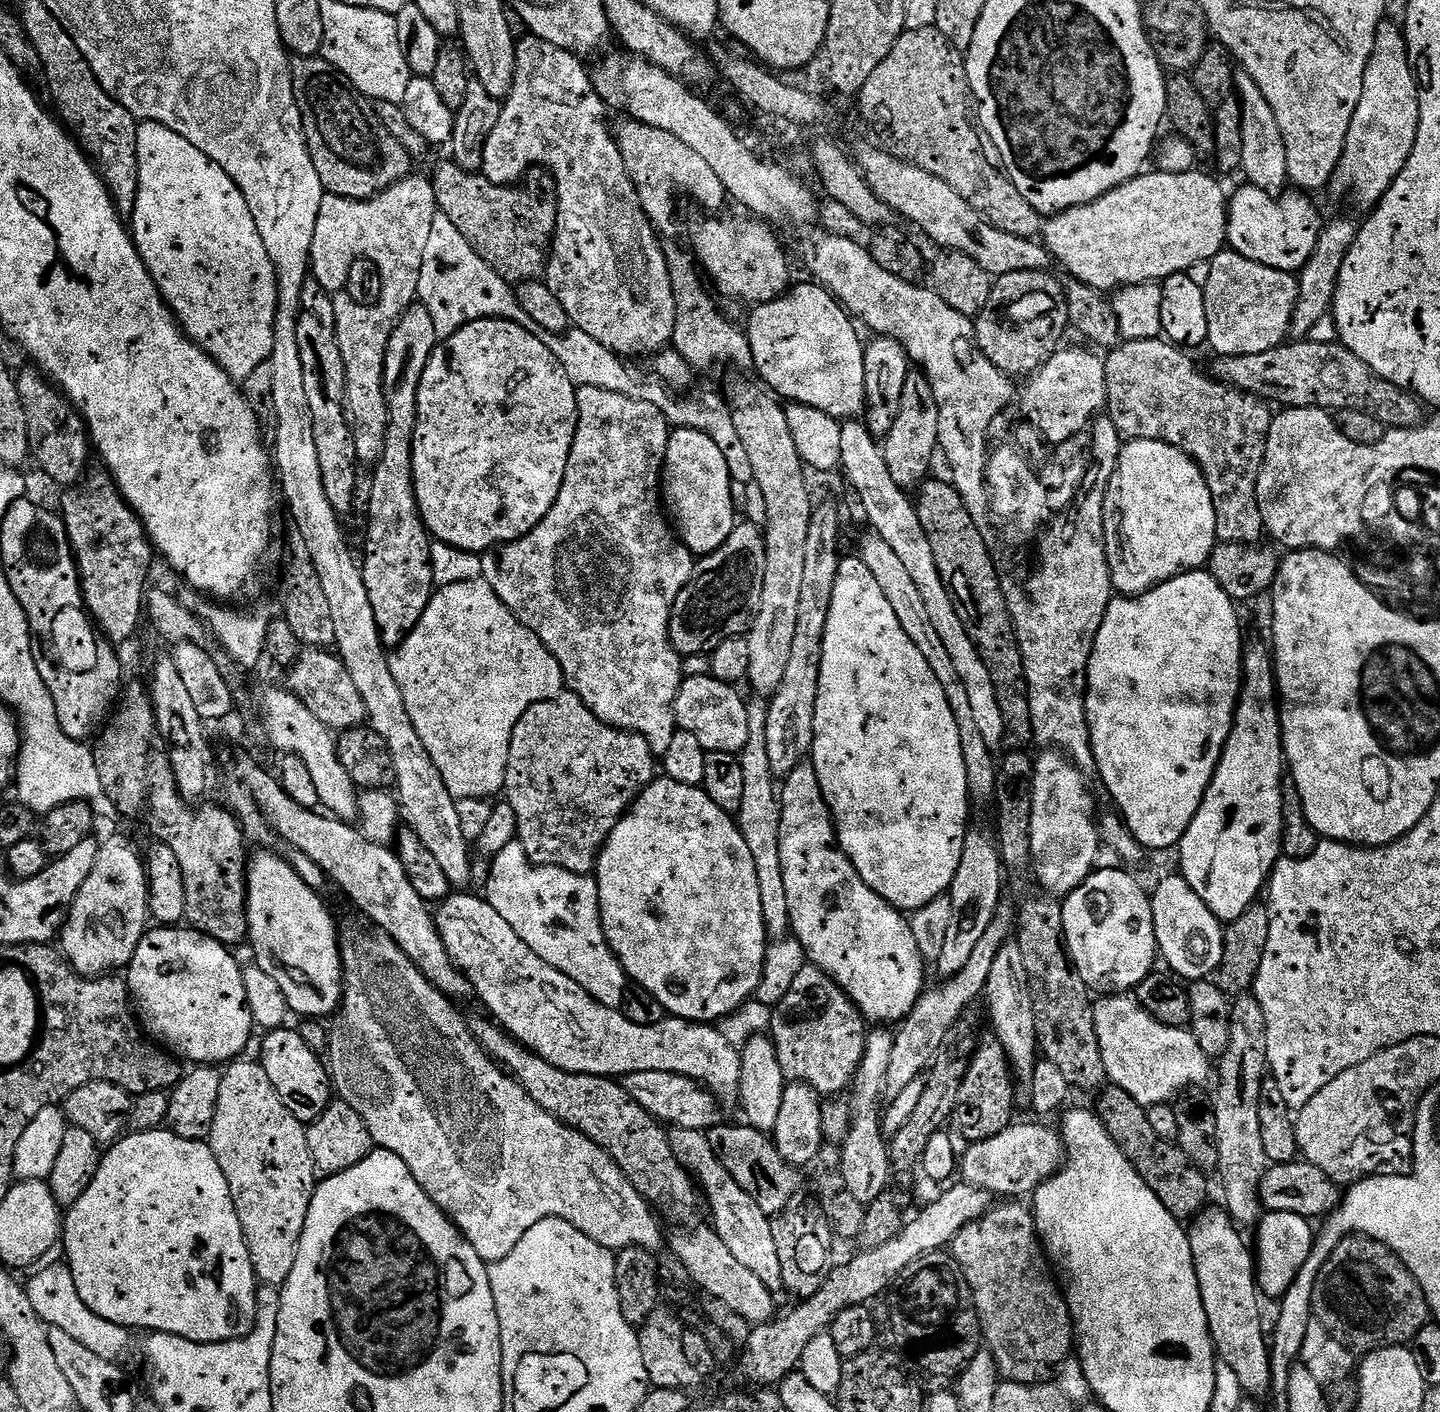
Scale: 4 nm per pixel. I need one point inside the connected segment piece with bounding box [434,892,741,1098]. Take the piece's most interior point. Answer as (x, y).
(550, 1014)

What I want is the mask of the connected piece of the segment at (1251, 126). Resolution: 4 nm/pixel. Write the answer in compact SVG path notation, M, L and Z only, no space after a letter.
M1237 71L1234 92L1242 106L1242 162L1239 171L1244 172L1243 179L1247 183L1273 194L1283 193L1289 178L1286 142L1282 138L1282 130L1278 127L1278 118L1274 118L1274 110L1270 110L1266 94L1258 90L1258 82L1254 82L1254 78L1247 71Z

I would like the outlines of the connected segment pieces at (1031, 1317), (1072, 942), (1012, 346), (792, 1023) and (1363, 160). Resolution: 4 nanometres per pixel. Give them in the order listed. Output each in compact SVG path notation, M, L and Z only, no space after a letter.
M1020 1202L1000 1203L989 1208L988 1213L982 1218L967 1224L953 1238L950 1255L958 1262L970 1286L976 1313L980 1315L983 1343L996 1359L1001 1377L1019 1384L1043 1384L1051 1381L1061 1362L1073 1355L1072 1315L1068 1309L1065 1293L1050 1267L1044 1245L1040 1243L1040 1235L1036 1232L1036 1218L1032 1214L1031 1207L1024 1205L1023 1208L1020 1205L1023 1203Z
M1123 867L1093 871L1083 882L1063 897L1064 925L1068 952L1072 956L1082 982L1096 994L1128 994L1153 975L1152 963L1158 960L1156 935L1154 934L1154 914L1149 893Z
M1051 271L1015 272L999 277L992 285L989 302L975 317L977 344L1010 378L1039 372L1061 347L1064 331L1069 331L1064 285L1052 275Z
M811 962L780 1004L772 1008L770 1035L785 1081L809 1084L821 1094L840 1092L855 1081L868 1033L864 1017L847 994Z
M1385 22L1376 31L1374 50L1362 82L1362 98L1358 102L1358 110L1354 110L1342 158L1332 175L1330 192L1336 196L1349 196L1365 210L1375 208L1398 174L1402 174L1410 158L1410 150L1414 150L1419 117L1420 89L1413 61L1408 58L1406 38L1399 23Z

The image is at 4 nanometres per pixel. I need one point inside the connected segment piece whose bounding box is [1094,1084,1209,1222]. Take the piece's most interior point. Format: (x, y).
(1182, 1188)

